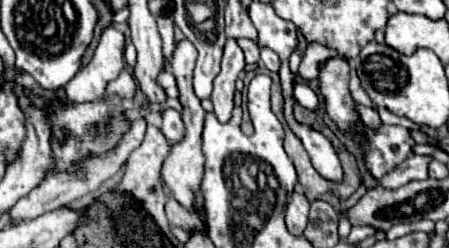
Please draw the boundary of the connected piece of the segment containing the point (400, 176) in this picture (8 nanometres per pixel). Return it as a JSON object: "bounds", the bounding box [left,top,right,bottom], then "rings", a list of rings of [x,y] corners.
{"bounds":[380,155,432,189],"rings":[[[412,155],[406,161],[402,161],[402,165],[398,165],[398,169],[392,169],[390,173],[386,173],[386,177],[382,177],[380,185],[382,189],[398,189],[410,181],[422,181],[428,177],[428,163],[432,157],[426,155]]]}

